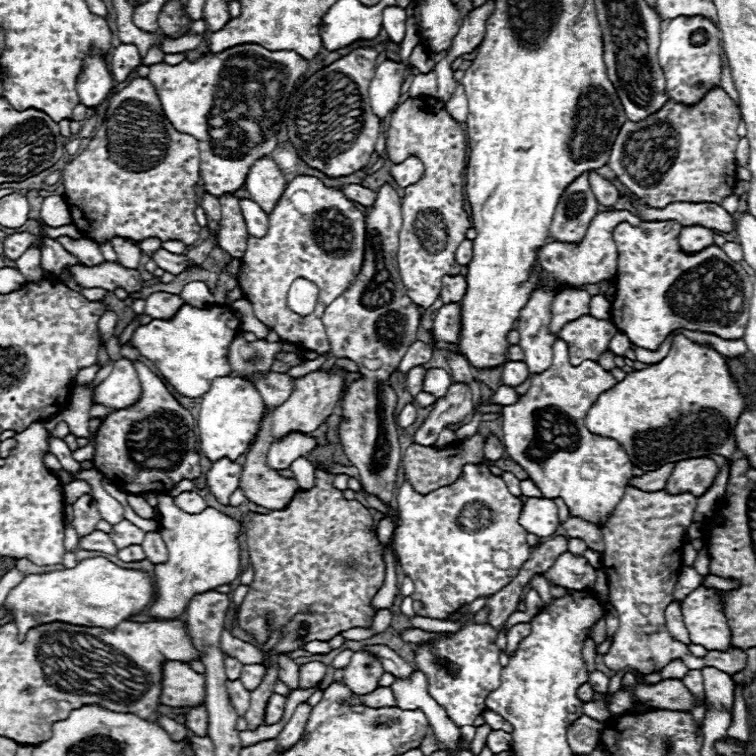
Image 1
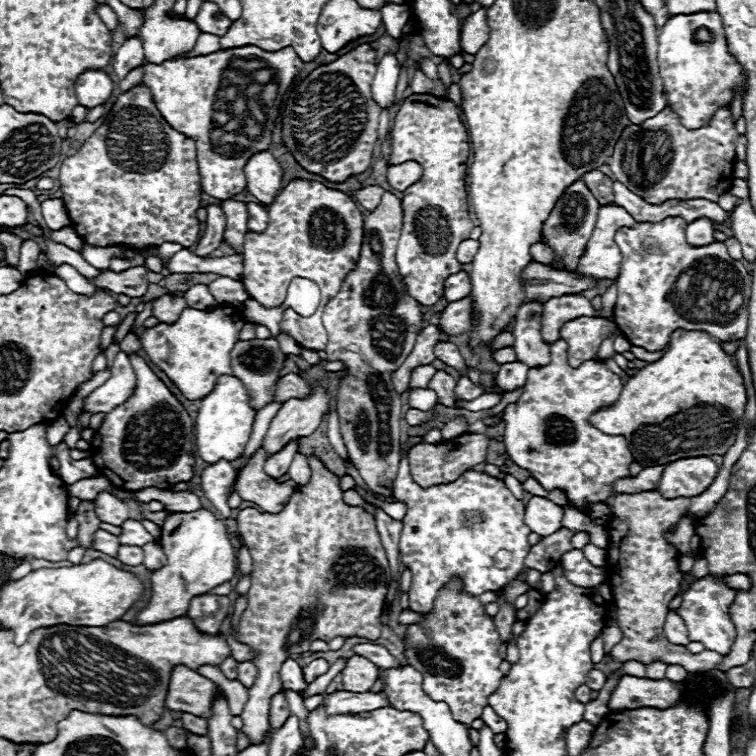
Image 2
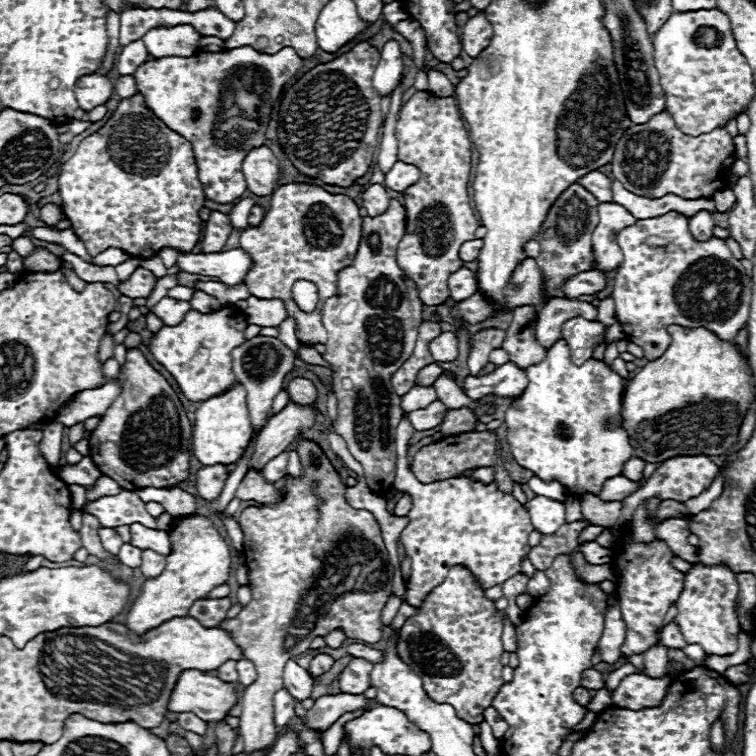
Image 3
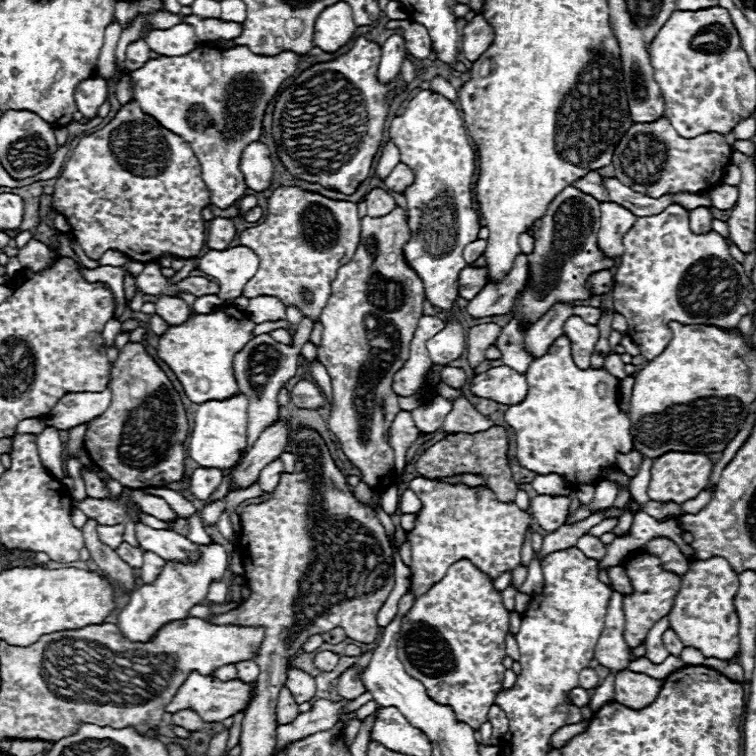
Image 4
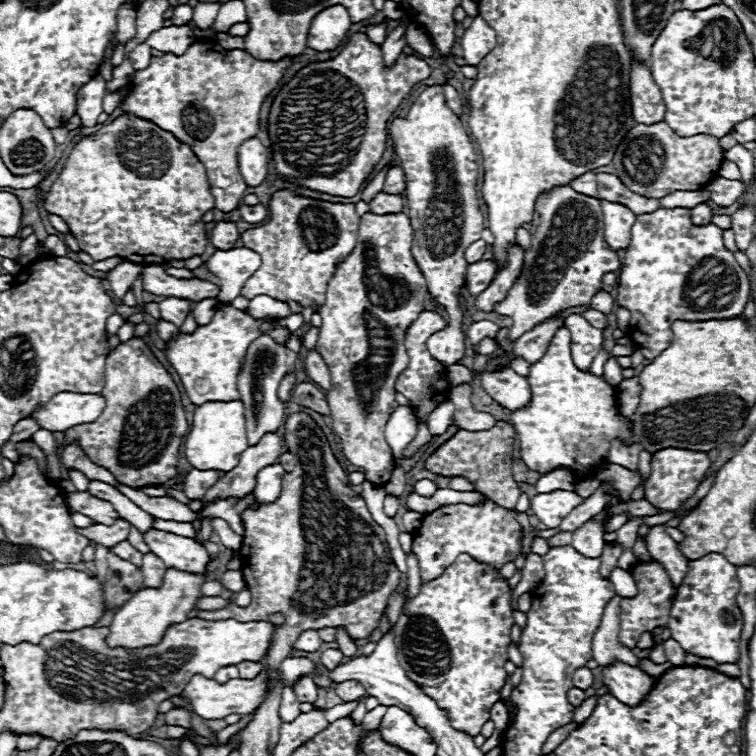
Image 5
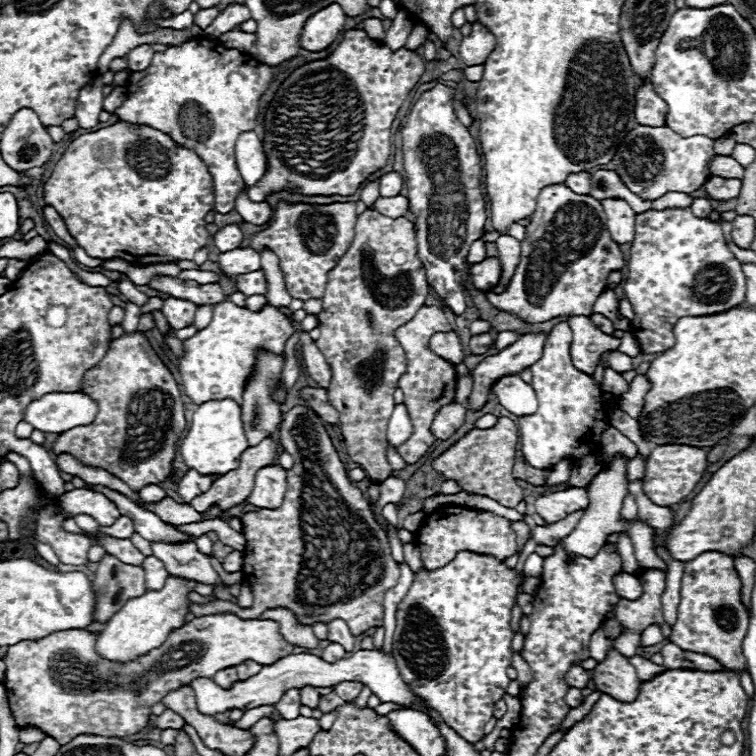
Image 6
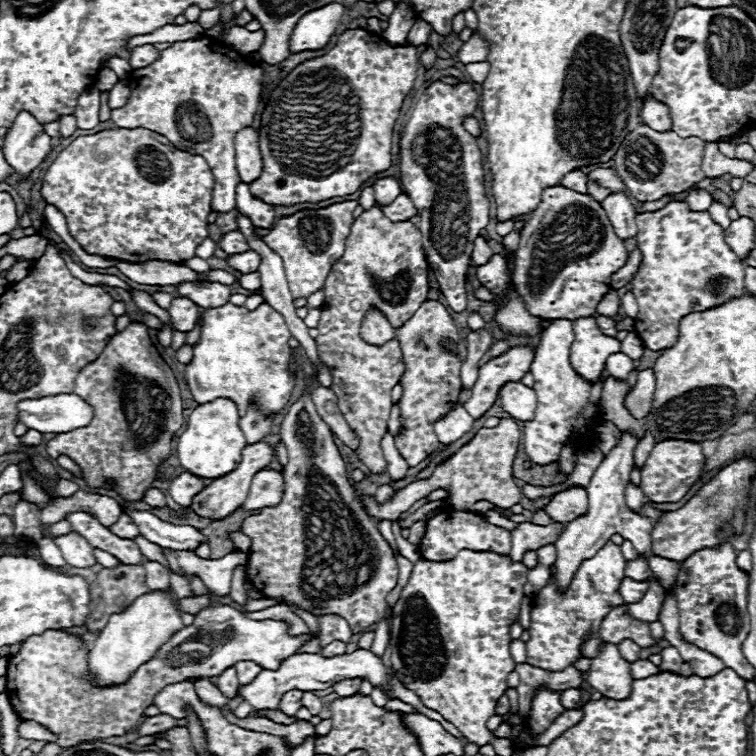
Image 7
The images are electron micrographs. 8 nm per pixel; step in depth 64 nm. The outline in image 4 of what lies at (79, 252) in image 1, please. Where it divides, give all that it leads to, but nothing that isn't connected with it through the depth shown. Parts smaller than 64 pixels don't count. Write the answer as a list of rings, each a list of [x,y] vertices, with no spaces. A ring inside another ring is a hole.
[[[104,252],[104,256],[98,260],[100,266],[124,266],[128,262],[128,256],[122,252]]]

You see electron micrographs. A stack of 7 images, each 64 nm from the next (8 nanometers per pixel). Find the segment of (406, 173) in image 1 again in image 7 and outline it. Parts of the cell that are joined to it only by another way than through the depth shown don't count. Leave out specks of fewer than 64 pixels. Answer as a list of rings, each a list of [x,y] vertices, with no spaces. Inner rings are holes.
[[[394,176],[380,178],[374,184],[374,190],[376,190],[376,202],[380,202],[380,204],[390,204],[398,194],[402,194],[402,186]]]

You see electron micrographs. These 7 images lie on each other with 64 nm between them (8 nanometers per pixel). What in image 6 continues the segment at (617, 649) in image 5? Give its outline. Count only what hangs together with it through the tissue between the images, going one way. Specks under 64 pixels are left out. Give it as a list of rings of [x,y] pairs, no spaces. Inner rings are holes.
[[[600,626],[592,638],[590,638],[590,658],[594,658],[596,662],[604,660],[604,656],[614,648],[614,640],[608,640],[604,626]],[[632,656],[632,658],[628,658],[628,662],[638,670],[638,676],[642,680],[650,680],[652,676],[658,676],[660,672],[664,672],[662,666],[654,664],[654,662],[650,662],[648,658],[642,658],[642,656]]]

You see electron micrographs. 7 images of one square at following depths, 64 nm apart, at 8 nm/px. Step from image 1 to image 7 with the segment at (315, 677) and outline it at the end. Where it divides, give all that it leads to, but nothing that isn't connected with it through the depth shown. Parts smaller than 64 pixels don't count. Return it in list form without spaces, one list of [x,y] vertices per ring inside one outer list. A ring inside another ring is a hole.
[[[334,640],[322,648],[322,656],[342,656],[344,652],[346,652],[346,644],[340,640]]]

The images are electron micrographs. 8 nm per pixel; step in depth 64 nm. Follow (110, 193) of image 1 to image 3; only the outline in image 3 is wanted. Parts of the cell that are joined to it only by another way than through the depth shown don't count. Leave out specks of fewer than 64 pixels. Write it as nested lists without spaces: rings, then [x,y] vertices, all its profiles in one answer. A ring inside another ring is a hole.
[[[134,94],[130,98],[122,98],[118,108],[112,112],[112,116],[108,118],[106,126],[102,126],[98,130],[100,136],[104,138],[94,138],[94,134],[90,138],[84,138],[78,146],[78,150],[74,152],[72,158],[68,158],[62,166],[60,166],[60,174],[58,174],[58,192],[62,196],[62,212],[66,214],[66,218],[70,220],[70,226],[72,230],[76,232],[76,236],[86,244],[86,250],[90,256],[106,250],[106,248],[122,248],[126,250],[130,256],[141,256],[137,258],[147,259],[150,256],[156,256],[164,246],[172,246],[176,248],[178,252],[192,252],[192,248],[200,242],[202,238],[202,220],[198,216],[198,210],[204,206],[204,186],[198,178],[198,166],[196,166],[196,160],[194,160],[194,152],[192,152],[192,144],[188,140],[184,140],[184,136],[180,136],[178,132],[172,132],[146,104],[144,104],[144,96]]]

